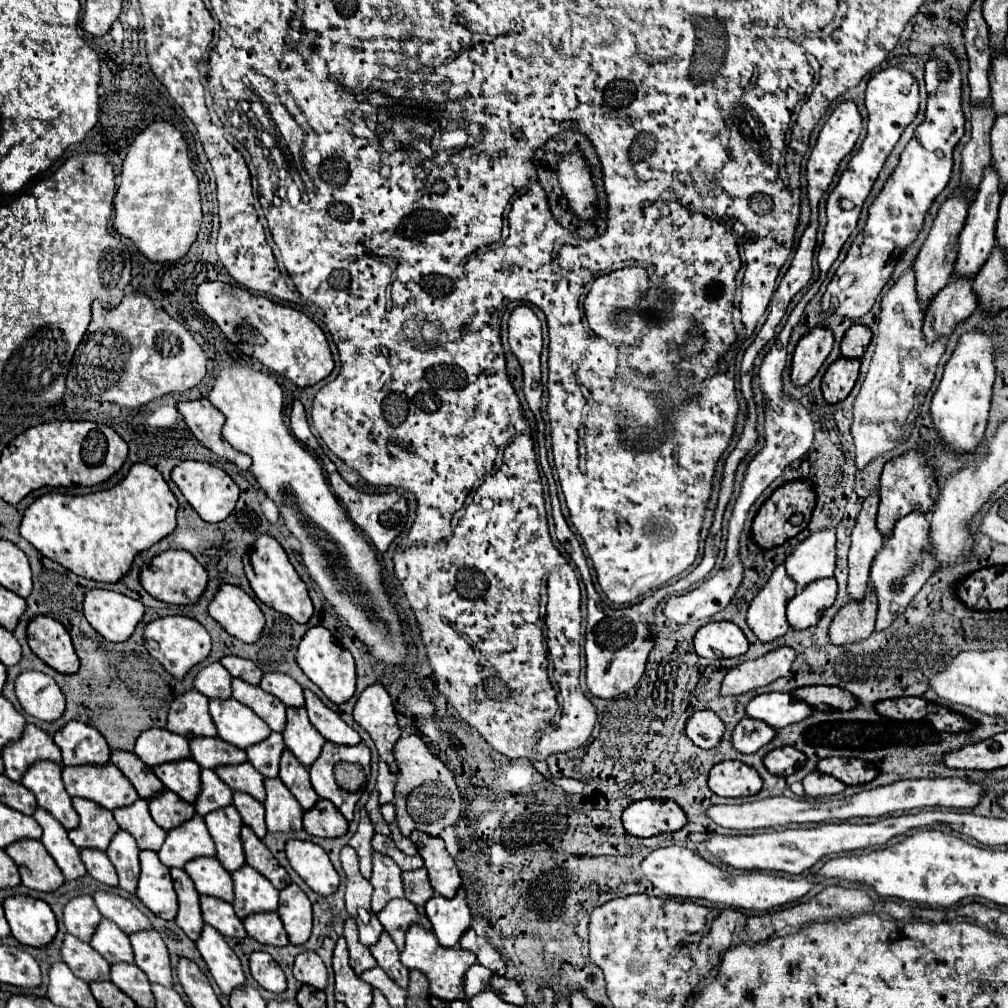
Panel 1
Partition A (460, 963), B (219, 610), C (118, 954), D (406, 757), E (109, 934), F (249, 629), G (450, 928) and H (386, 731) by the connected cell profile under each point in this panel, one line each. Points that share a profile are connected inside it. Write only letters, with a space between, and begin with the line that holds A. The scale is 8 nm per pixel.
A
B F
C E
D
G
H

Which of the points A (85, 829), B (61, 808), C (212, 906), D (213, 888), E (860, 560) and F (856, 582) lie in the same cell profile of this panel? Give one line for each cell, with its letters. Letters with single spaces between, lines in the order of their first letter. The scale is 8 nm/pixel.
A
B
C
D
E F

